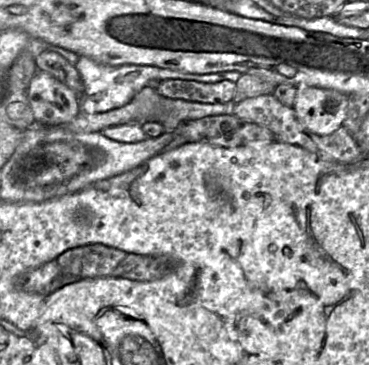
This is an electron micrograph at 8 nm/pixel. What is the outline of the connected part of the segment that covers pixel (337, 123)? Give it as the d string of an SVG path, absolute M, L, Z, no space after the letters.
M296 87L293 109L310 132L328 136L343 126L349 96L334 89Z

